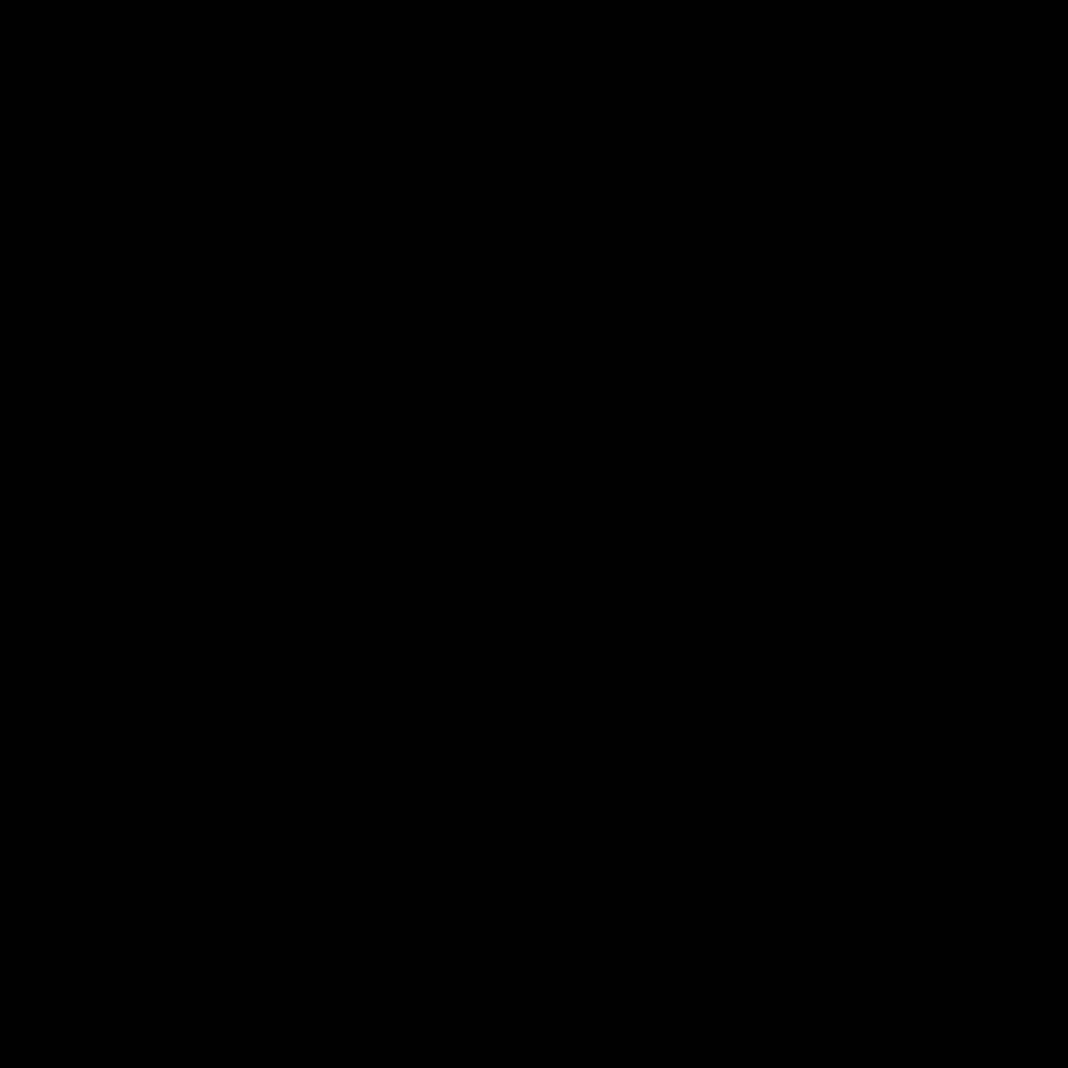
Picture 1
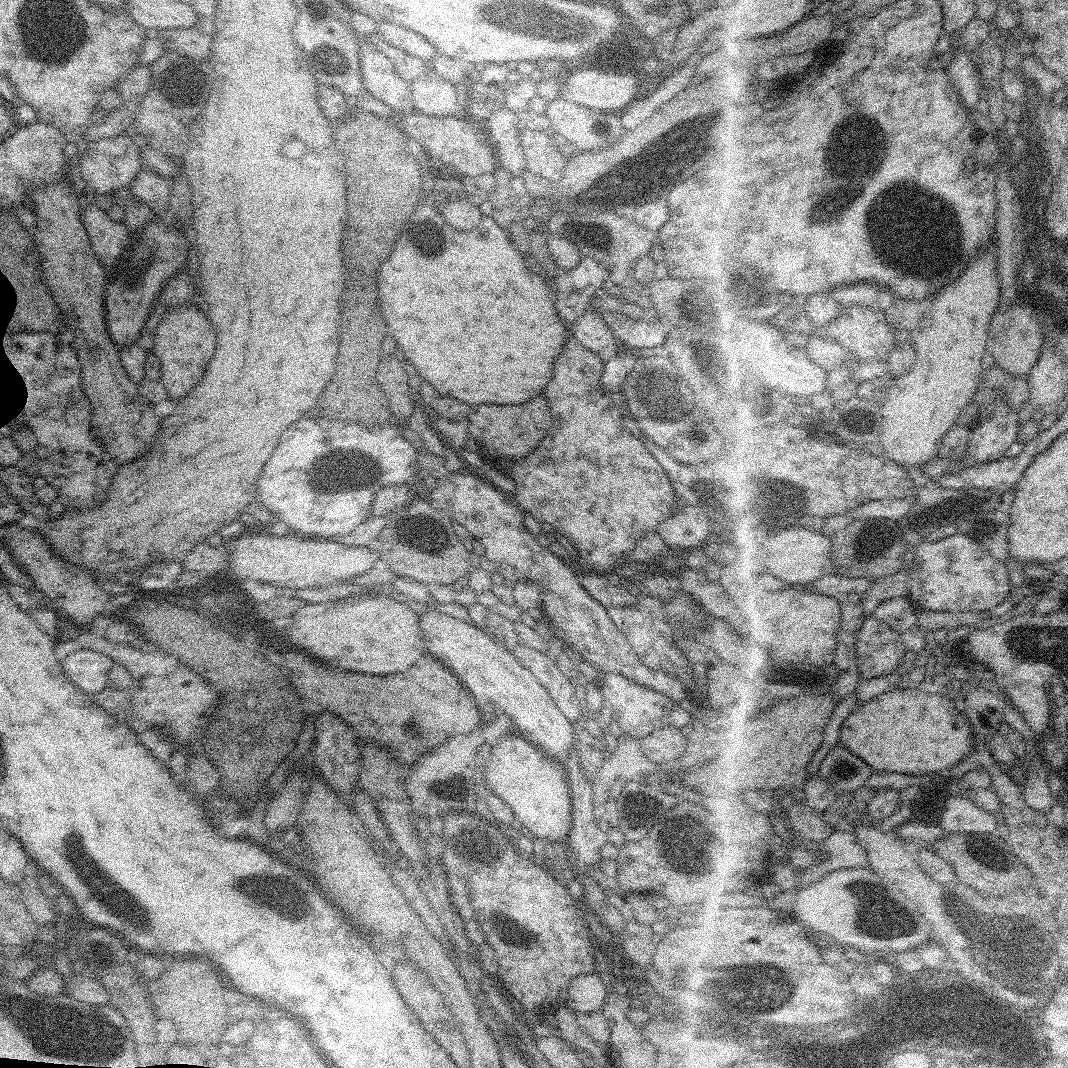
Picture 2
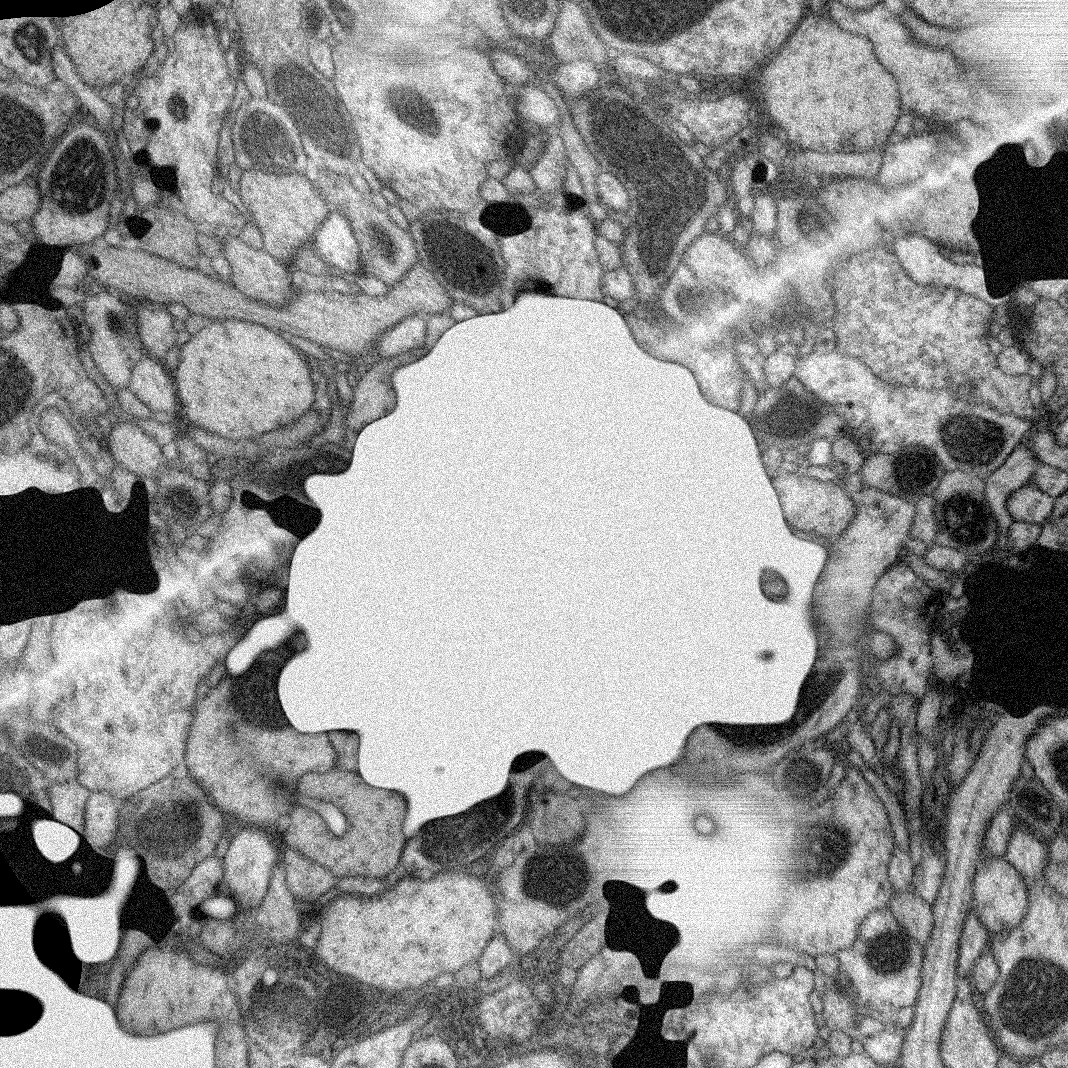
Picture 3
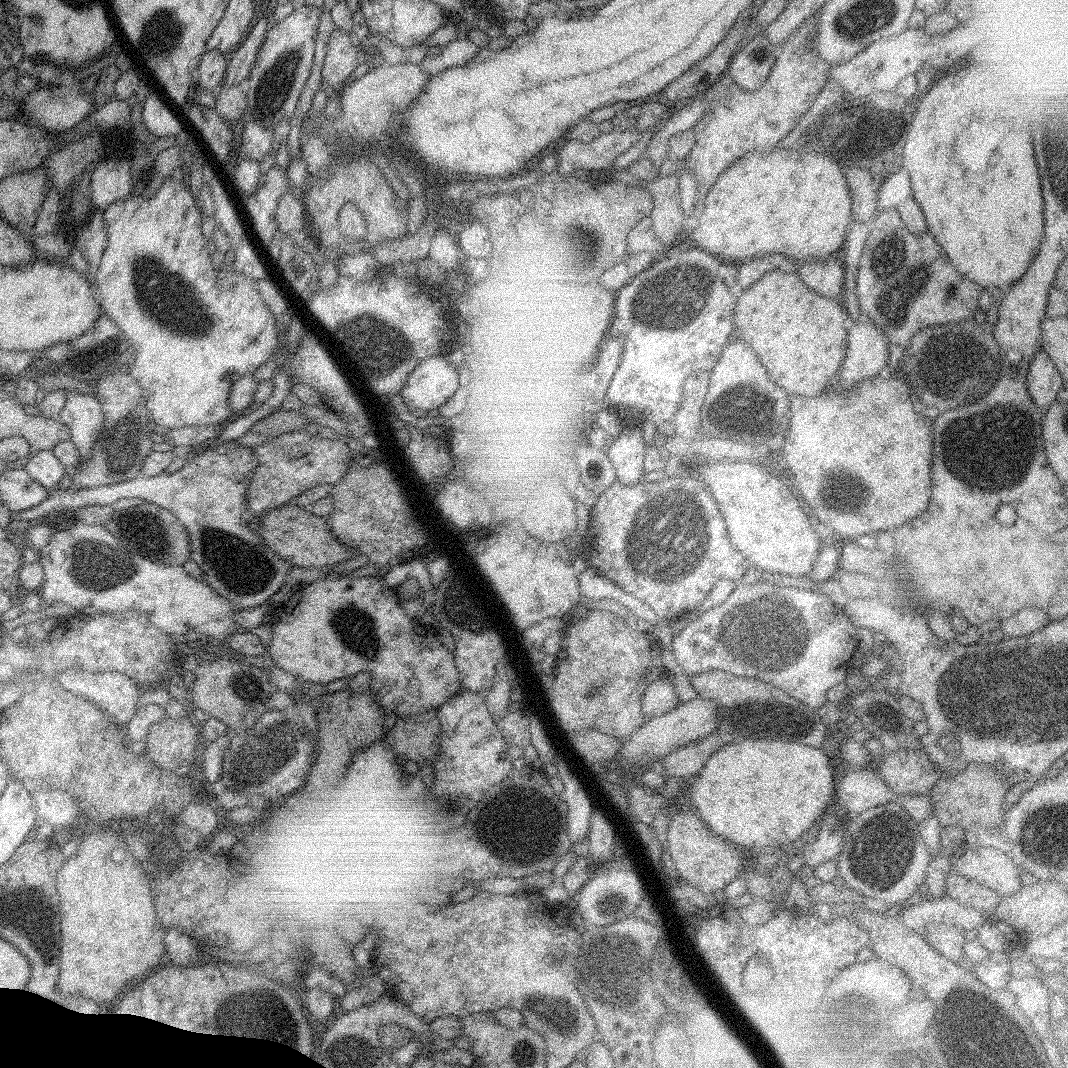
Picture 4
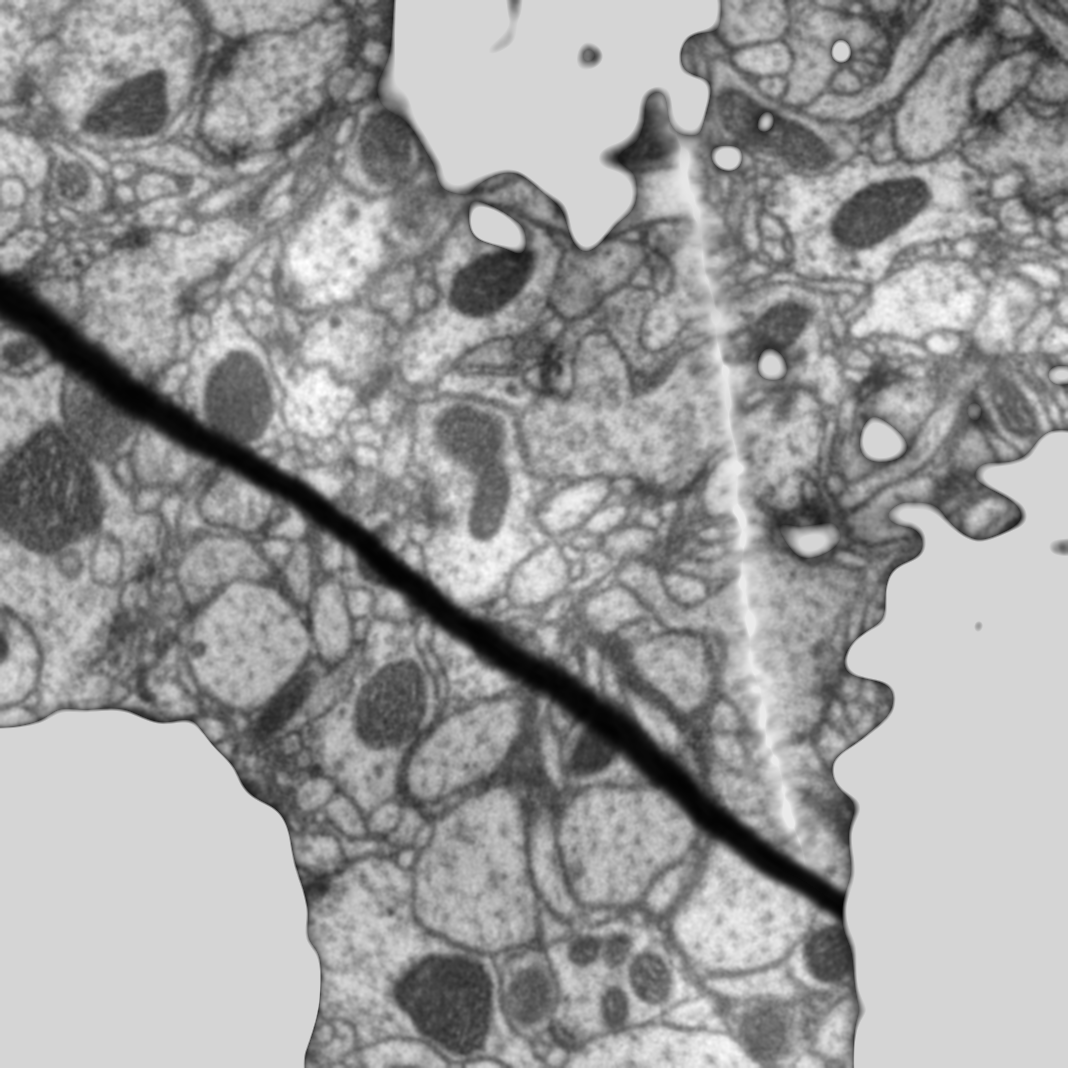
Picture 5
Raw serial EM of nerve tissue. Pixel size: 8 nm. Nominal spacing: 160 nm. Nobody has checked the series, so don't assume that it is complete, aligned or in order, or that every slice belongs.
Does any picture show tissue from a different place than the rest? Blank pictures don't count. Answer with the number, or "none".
2

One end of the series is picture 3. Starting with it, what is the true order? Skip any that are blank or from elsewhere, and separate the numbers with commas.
3, 4, 5

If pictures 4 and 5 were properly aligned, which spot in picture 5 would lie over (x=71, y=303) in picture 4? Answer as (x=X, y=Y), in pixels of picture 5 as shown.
(x=937, y=127)

